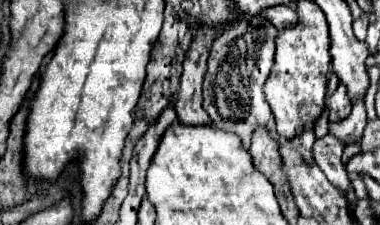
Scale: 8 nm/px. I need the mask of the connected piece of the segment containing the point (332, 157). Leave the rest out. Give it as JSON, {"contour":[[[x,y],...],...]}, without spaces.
{"contour":[[[332,134],[320,138],[314,142],[314,162],[320,166],[320,170],[326,174],[326,178],[330,180],[332,186],[338,186],[344,194],[348,194],[350,190],[350,180],[348,174],[340,162],[342,152],[344,152],[346,144],[338,138],[334,138]]]}

